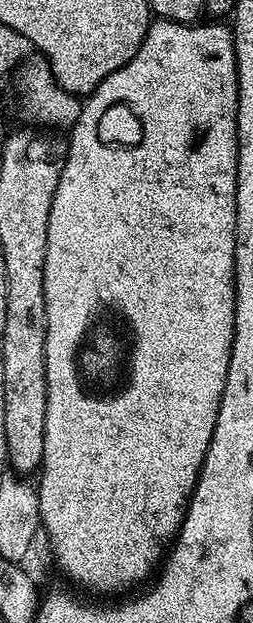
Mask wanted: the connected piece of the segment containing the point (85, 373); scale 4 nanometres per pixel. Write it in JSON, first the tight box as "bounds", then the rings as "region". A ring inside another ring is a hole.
{"bounds":[35,19,237,597],"region":[[[157,19],[150,22],[145,39],[139,45],[135,57],[131,61],[127,61],[127,65],[115,69],[115,73],[106,77],[82,102],[81,112],[68,135],[63,173],[59,177],[59,189],[55,189],[55,197],[51,201],[51,217],[47,221],[47,253],[43,261],[47,417],[43,421],[43,457],[39,468],[41,484],[37,483],[35,488],[38,495],[40,526],[43,528],[43,535],[45,533],[46,537],[49,538],[49,547],[53,550],[54,557],[57,558],[58,569],[70,579],[70,581],[68,580],[70,584],[78,583],[83,590],[94,591],[97,594],[94,596],[117,597],[133,589],[128,589],[128,587],[133,587],[136,583],[142,582],[141,584],[144,584],[158,570],[167,548],[172,544],[185,516],[185,506],[189,504],[189,496],[192,495],[197,484],[197,477],[201,474],[203,461],[207,457],[207,445],[211,441],[211,433],[215,433],[215,417],[221,408],[221,394],[227,381],[227,369],[233,348],[235,313],[237,312],[237,284],[233,270],[235,265],[235,257],[233,256],[235,253],[235,233],[237,232],[237,62],[235,61],[232,30],[221,21],[201,21],[196,25],[178,25],[169,19]]]}

